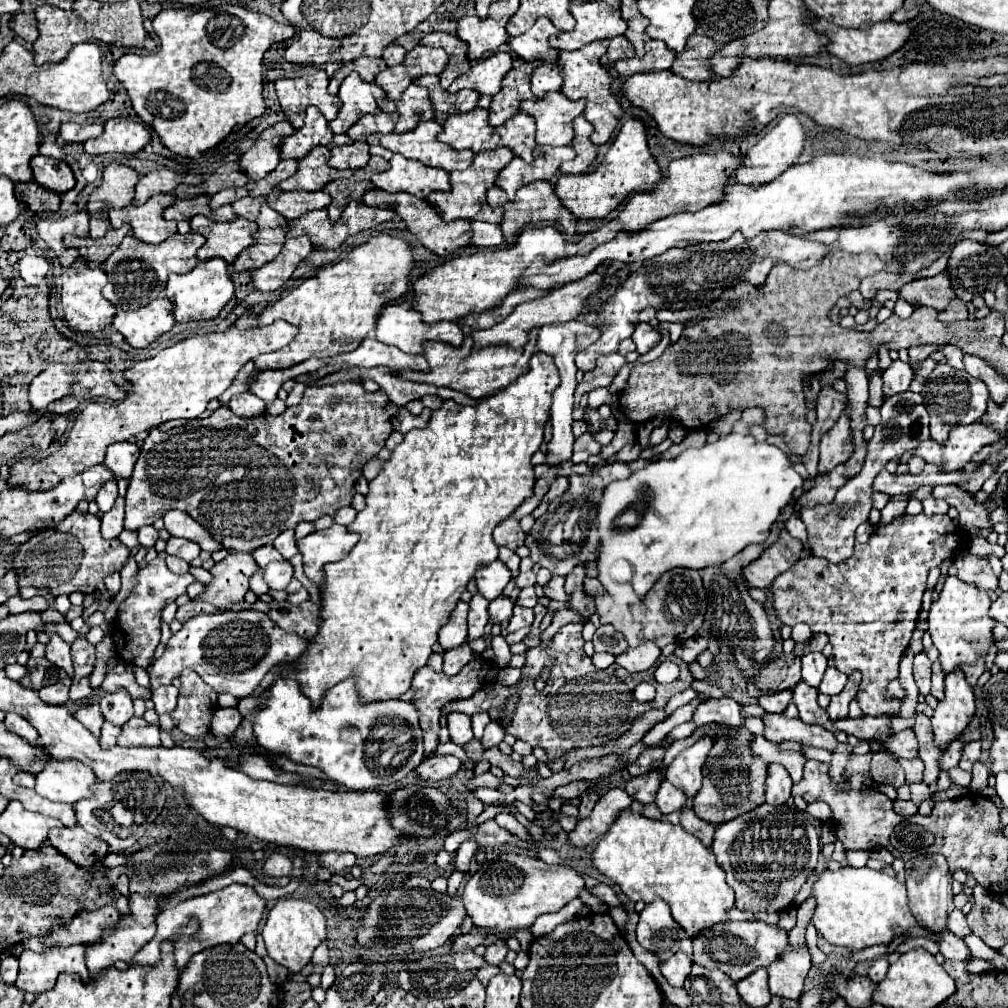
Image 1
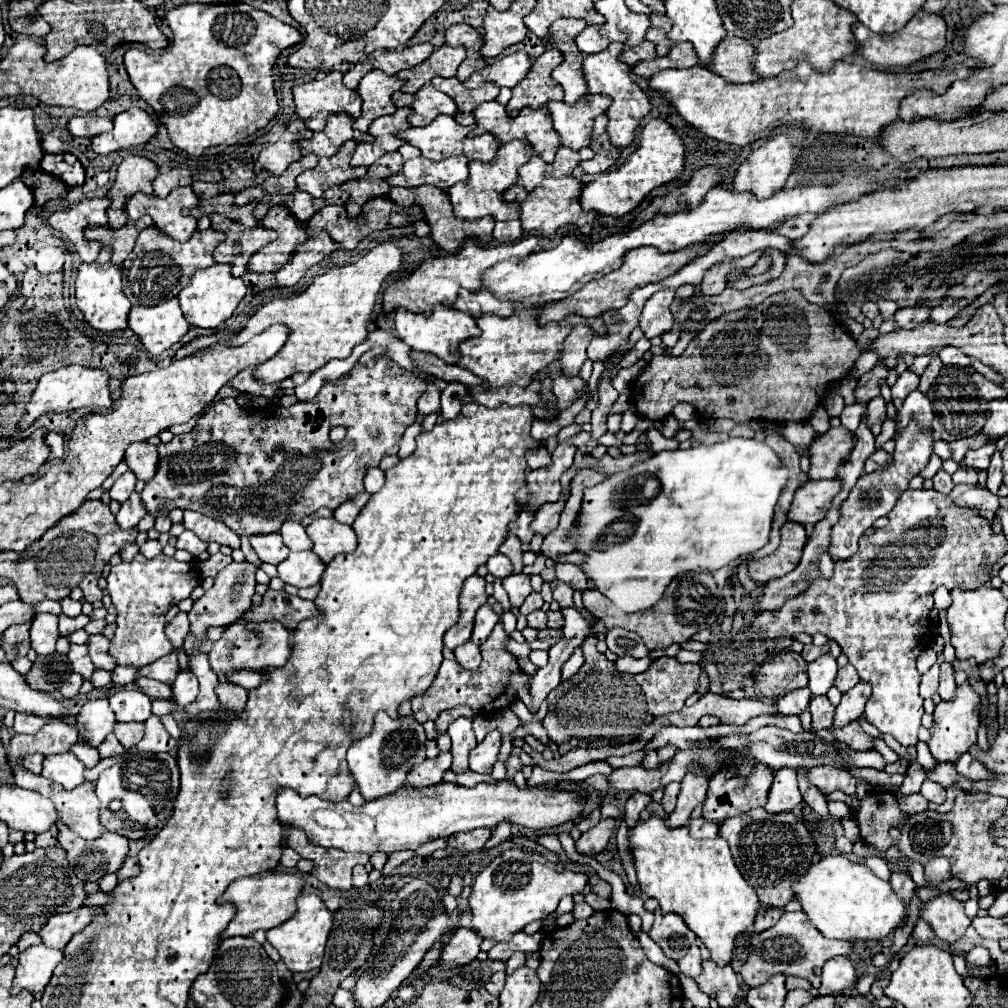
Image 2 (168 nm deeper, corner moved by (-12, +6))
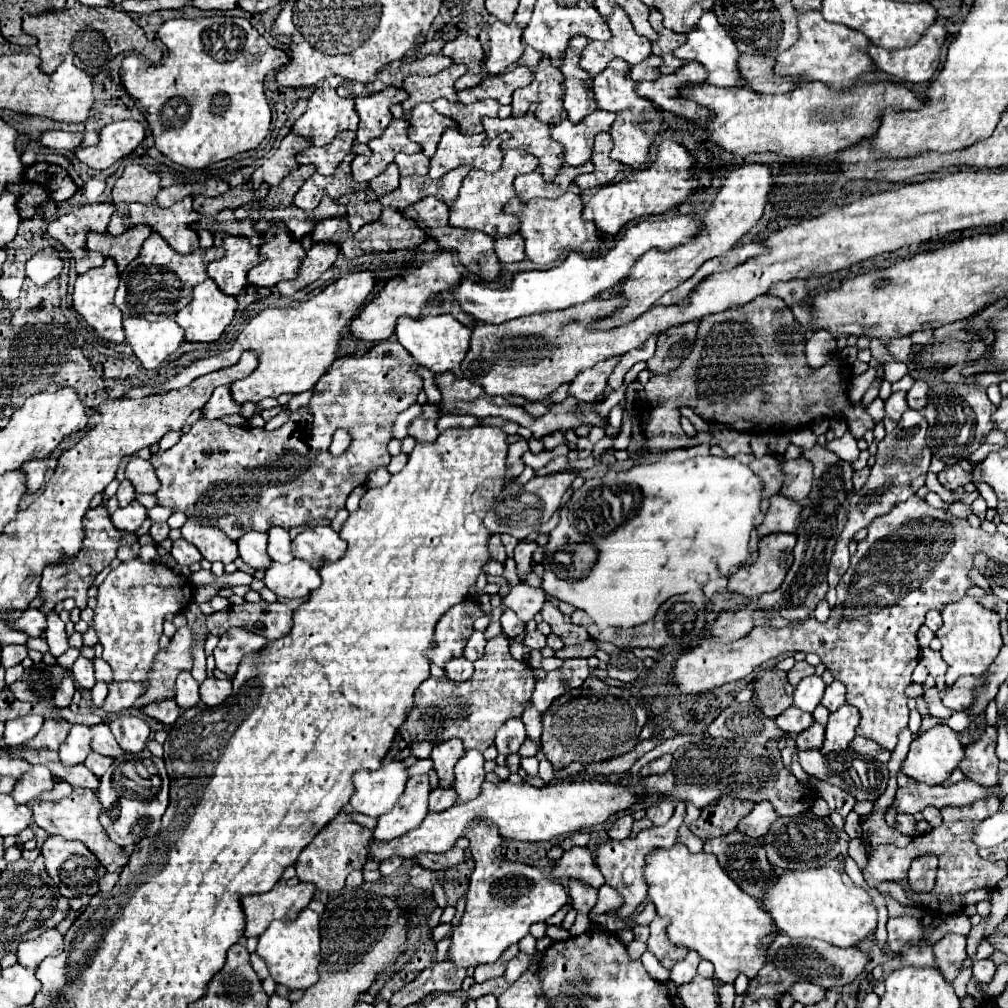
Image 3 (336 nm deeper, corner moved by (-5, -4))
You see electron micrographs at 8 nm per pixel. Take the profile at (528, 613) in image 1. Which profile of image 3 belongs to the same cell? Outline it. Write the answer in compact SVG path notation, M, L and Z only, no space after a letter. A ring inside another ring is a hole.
M538 630L528 632L526 638L524 638L524 644L526 644L530 650L542 650L542 648L546 646L546 636L540 634Z

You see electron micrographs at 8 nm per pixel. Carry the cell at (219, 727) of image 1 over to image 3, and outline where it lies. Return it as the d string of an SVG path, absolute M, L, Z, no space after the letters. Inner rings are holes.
M208 676L200 684L200 696L202 696L202 702L206 706L216 706L218 702L226 700L230 696L230 690L232 690L232 682L230 680L218 680L214 676Z

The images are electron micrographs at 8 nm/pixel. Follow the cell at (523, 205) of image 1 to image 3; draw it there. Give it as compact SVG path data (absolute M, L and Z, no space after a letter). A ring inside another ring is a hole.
M566 192L562 198L556 200L544 200L536 198L530 202L512 200L506 206L510 212L514 212L520 218L520 236L526 242L526 256L538 266L548 266L556 260L560 260L566 252L576 250L588 250L588 244L596 244L600 240L600 234L596 234L596 226L592 222L582 220L582 198L574 192Z

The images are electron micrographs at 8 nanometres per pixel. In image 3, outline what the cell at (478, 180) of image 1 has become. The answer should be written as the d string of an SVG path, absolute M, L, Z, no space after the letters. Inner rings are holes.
M508 150L502 162L502 168L494 174L482 172L482 170L470 170L464 178L458 198L450 204L450 224L456 228L466 230L480 230L494 238L506 238L520 230L520 222L516 216L504 212L504 204L516 196L514 192L514 178L520 174L534 172L538 168L538 158L522 152L522 150Z

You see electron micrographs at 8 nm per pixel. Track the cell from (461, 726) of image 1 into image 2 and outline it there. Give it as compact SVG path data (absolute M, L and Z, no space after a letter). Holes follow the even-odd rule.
M459 718L449 724L447 734L451 736L451 754L453 754L453 772L461 774L469 770L469 752L477 746L471 718Z

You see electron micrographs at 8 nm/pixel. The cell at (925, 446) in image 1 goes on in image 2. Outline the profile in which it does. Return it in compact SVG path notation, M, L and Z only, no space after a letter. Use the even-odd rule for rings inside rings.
M979 434L977 436L971 436L971 438L961 438L961 440L955 440L955 442L949 442L949 448L953 452L951 458L955 462L961 462L969 450L977 450L977 448L981 448L987 442L989 440L985 440L985 436L979 436Z

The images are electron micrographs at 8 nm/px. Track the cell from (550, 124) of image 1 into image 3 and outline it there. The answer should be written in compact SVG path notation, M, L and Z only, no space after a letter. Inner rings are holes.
M596 110L594 114L586 116L580 124L572 124L570 120L552 126L552 138L564 146L564 160L568 166L580 166L590 160L594 138L600 132L608 132L614 114Z

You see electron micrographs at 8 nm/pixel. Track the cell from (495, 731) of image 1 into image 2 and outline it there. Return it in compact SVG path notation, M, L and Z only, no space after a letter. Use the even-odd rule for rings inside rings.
M491 730L481 744L475 746L475 750L469 754L469 768L473 772L491 772L493 764L497 762L501 746L501 734L499 730Z

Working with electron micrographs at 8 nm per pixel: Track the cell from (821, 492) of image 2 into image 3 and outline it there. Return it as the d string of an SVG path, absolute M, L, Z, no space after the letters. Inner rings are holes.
M772 496L768 512L764 514L764 520L760 526L756 526L756 534L762 538L772 532L794 532L798 526L798 514L800 504L786 498L786 496Z

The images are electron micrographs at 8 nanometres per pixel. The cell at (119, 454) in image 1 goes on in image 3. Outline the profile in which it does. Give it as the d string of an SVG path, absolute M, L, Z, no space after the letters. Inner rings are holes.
M132 456L126 466L126 478L132 482L138 494L156 494L160 488L160 480L148 460Z

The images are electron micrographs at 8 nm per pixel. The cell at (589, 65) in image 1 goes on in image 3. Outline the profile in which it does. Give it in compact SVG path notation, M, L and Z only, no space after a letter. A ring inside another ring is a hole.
M614 58L608 64L606 72L594 76L592 90L596 94L598 108L616 114L614 126L610 128L610 136L614 140L614 148L610 152L610 158L616 160L616 162L620 162L620 164L624 164L624 166L640 168L642 164L648 162L648 150L650 150L656 134L660 132L662 120L658 116L656 104L636 94L636 82L630 80L628 72L630 72L630 66L624 60Z

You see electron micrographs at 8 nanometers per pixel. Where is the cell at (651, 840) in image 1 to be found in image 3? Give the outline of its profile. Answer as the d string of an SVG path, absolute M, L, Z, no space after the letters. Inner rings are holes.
M676 842L670 850L654 850L646 864L646 882L648 882L648 898L654 902L656 912L672 920L668 926L668 938L678 942L690 950L696 950L704 960L714 964L714 978L722 984L732 984L740 974L748 978L756 978L758 970L766 964L768 946L762 944L764 936L776 934L776 926L772 918L762 910L762 904L742 892L734 884L734 880L718 866L714 854L692 854L682 842Z

